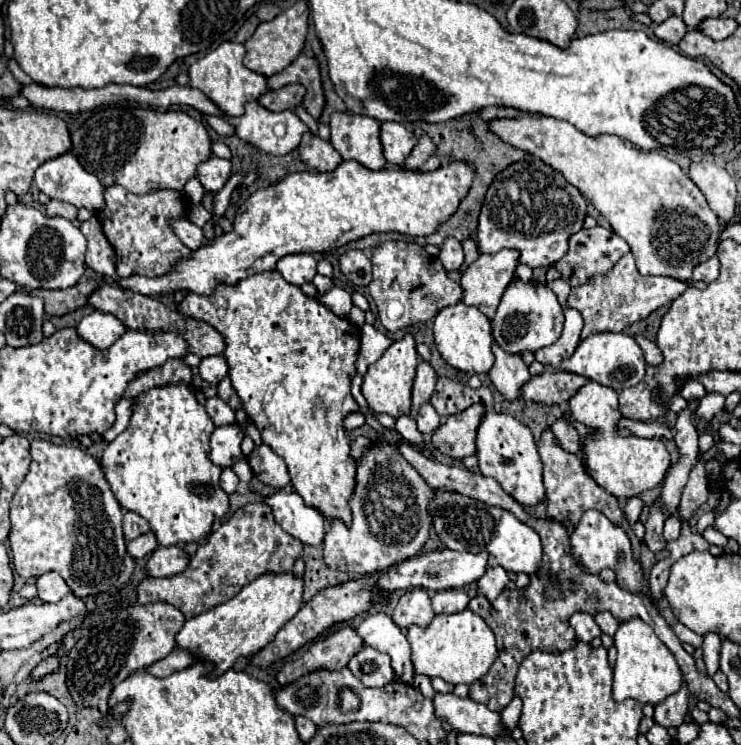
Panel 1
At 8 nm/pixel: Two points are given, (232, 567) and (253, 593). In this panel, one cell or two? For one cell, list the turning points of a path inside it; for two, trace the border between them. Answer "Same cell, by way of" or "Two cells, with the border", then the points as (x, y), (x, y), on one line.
Two cells, with the border (201, 615), (201, 613), (206, 613), (213, 609), (213, 607), (233, 599), (245, 585), (257, 579), (263, 573), (282, 573), (293, 570)

